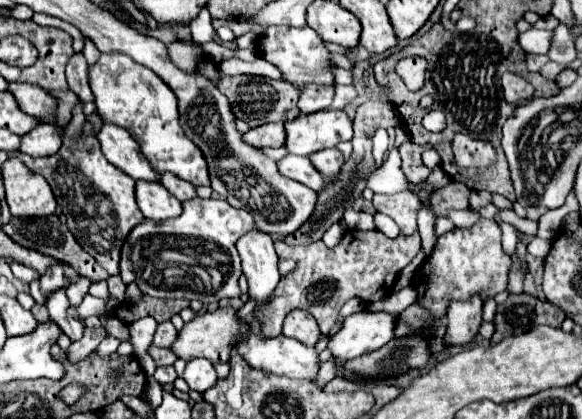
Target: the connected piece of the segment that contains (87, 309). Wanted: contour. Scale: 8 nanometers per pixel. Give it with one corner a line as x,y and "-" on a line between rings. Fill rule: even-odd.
86,294
84,300
78,306
68,308
68,314
79,321
85,320
90,316
101,317
105,313
104,302
100,298
92,298
90,294

